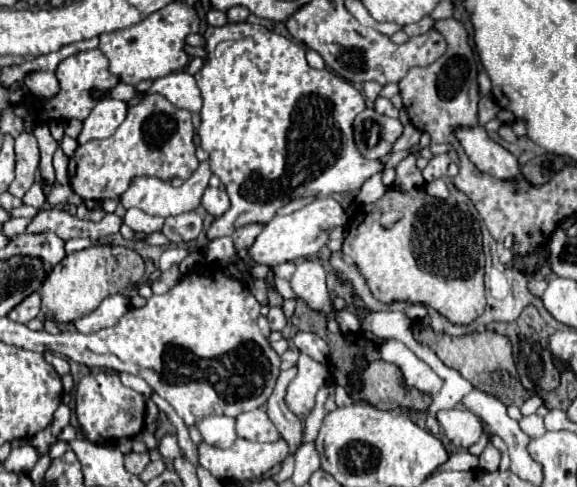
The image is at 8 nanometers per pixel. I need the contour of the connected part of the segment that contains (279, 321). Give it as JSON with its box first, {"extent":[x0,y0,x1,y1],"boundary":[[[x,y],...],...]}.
{"extent":[268,307,286,331],"boundary":[[[270,307],[268,321],[270,321],[272,331],[282,331],[284,325],[286,325],[286,317],[284,317],[284,313],[282,313],[282,307]]]}

